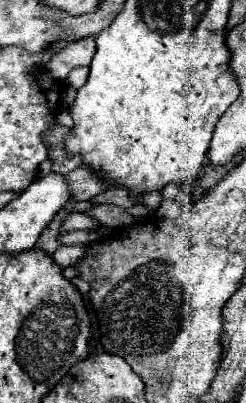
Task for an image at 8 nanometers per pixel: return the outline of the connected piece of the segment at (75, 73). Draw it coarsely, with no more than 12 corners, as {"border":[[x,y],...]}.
{"border":[[89,67],[72,70],[67,84],[78,90],[87,81]]}

